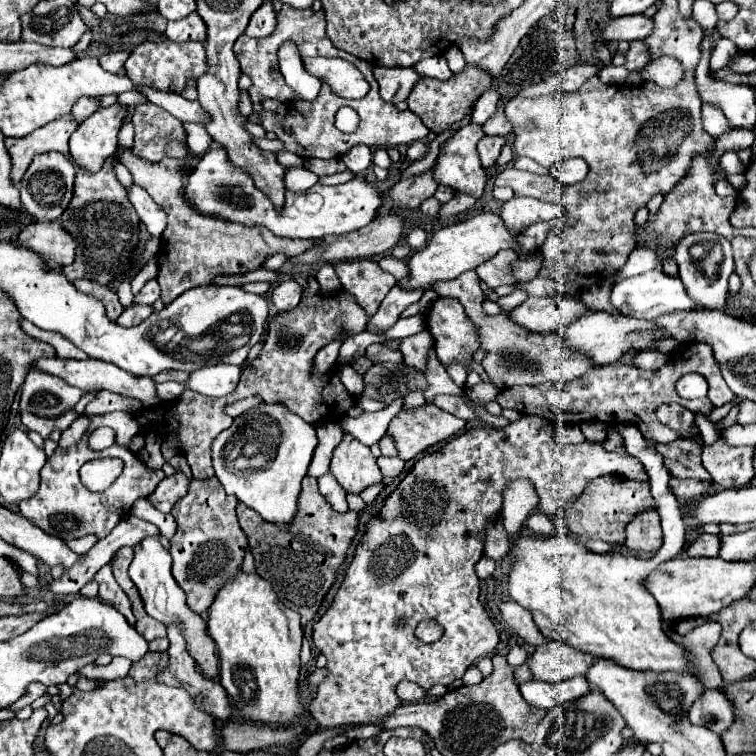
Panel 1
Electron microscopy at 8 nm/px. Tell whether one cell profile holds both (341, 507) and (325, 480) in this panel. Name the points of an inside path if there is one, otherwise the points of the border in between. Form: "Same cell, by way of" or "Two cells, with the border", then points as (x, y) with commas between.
Same cell, by way of (336, 493)

